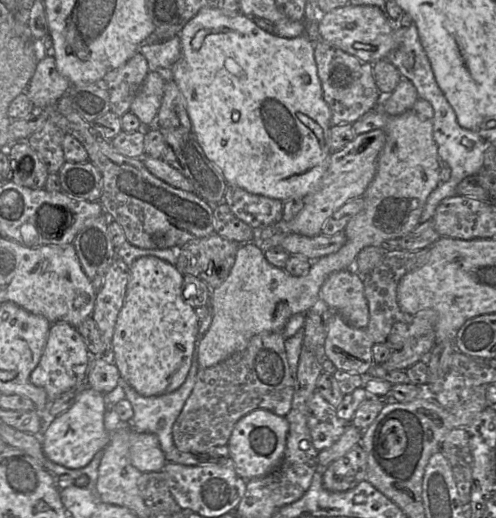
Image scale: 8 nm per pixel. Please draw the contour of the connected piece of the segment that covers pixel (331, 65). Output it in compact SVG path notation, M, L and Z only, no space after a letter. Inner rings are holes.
M324 41L314 42L314 58L322 85L323 99L331 110L331 125L353 124L380 103L372 64L360 60Z

